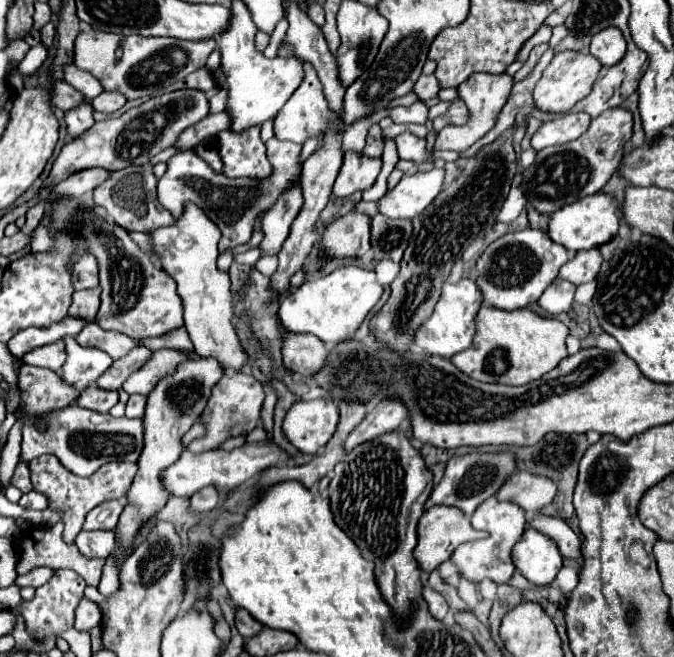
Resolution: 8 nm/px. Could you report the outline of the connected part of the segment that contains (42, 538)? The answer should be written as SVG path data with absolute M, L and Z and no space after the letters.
M58 521L56 525L52 527L30 527L26 531L22 531L22 535L18 537L16 541L16 547L18 547L18 563L16 563L16 573L28 573L30 569L34 567L62 567L62 569L72 569L76 571L80 577L84 577L84 581L88 585L98 585L100 579L90 579L90 575L100 575L102 569L92 569L90 567L90 559L86 559L76 545L66 545L62 541L62 529L64 529L64 523Z

